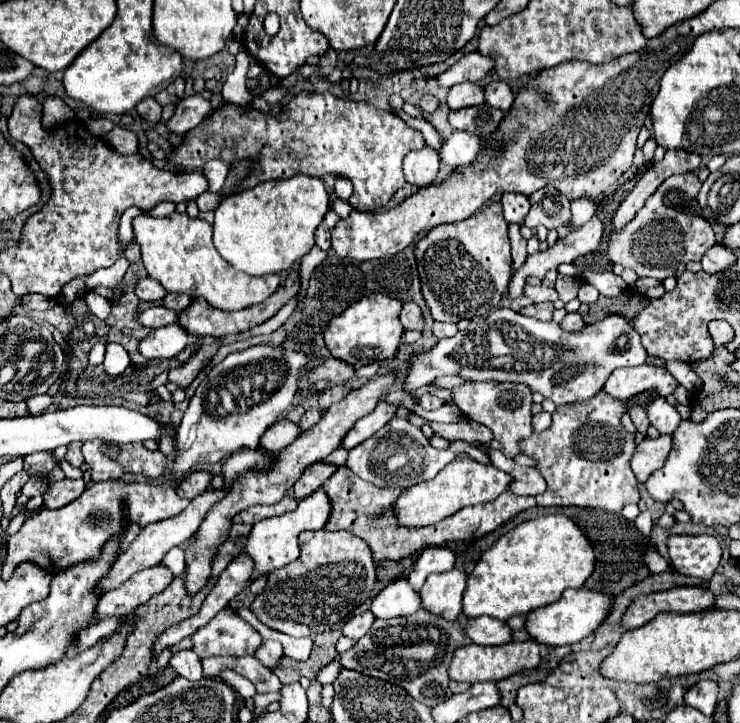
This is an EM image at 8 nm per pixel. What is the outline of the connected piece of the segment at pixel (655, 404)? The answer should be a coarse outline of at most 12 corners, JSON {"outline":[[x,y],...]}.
{"outline":[[665,397],[647,405],[651,425],[661,435],[673,433],[681,415]]}

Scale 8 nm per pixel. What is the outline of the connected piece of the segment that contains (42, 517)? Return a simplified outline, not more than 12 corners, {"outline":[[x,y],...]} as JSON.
{"outline":[[91,483],[9,537],[1,579],[97,561],[189,505],[167,483]]}

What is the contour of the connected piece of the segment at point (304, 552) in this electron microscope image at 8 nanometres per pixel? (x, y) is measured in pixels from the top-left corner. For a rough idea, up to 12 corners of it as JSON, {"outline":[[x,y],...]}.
{"outline":[[347,531],[301,533],[289,579],[251,611],[315,637],[371,597],[373,553]]}

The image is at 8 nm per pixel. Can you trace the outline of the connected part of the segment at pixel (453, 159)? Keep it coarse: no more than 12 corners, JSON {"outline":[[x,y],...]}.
{"outline":[[455,131],[441,147],[451,169],[471,165],[481,137]]}

